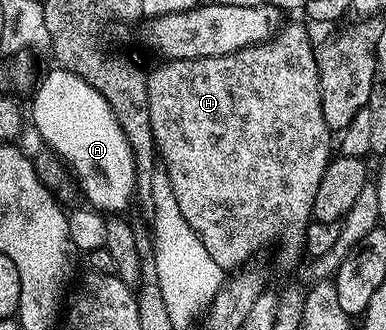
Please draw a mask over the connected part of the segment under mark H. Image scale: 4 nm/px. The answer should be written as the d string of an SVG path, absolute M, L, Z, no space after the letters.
M300 23L281 26L280 30L268 40L246 49L238 49L234 53L226 53L222 57L206 57L205 59L169 59L161 62L161 67L147 72L148 77L148 109L150 111L150 129L156 142L156 154L162 169L170 177L170 185L174 185L174 198L178 200L178 209L182 209L182 217L186 217L186 225L194 229L196 236L206 245L206 253L218 261L218 265L226 273L231 273L247 264L251 255L259 253L263 247L280 242L280 259L284 263L296 263L302 258L304 248L304 231L312 219L314 197L318 193L318 181L322 181L322 173L329 159L334 155L334 132L326 125L326 117L322 117L322 97L320 96L320 70L316 64L318 55L312 51L312 43L308 40L308 31Z

